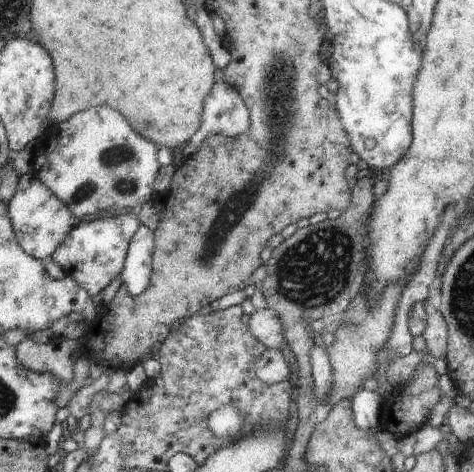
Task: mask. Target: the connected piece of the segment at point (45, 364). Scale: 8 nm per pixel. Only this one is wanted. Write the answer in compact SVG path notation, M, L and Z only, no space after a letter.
M26 338L16 346L16 358L23 367L37 373L52 373L64 384L73 384L73 366L76 363L74 351L76 340L67 340L59 347Z

